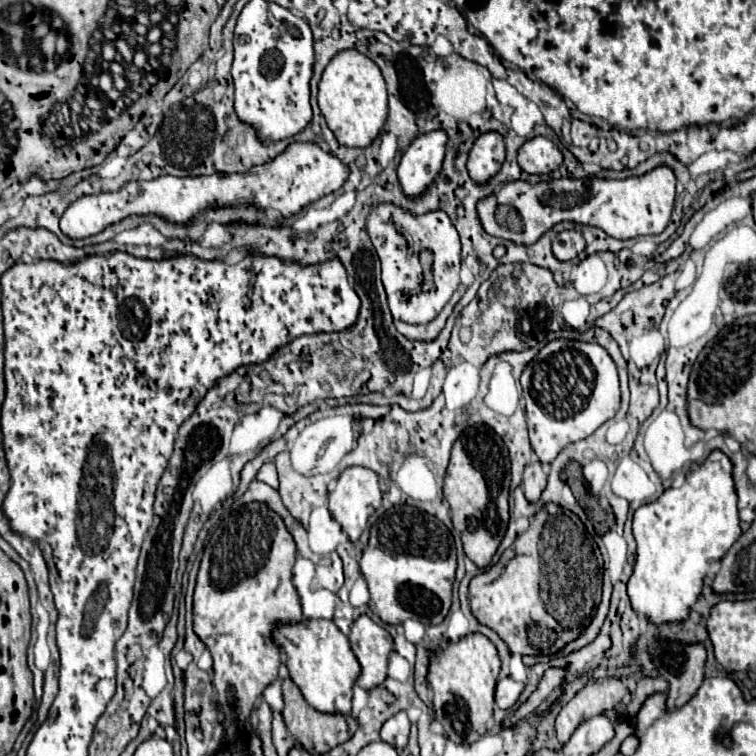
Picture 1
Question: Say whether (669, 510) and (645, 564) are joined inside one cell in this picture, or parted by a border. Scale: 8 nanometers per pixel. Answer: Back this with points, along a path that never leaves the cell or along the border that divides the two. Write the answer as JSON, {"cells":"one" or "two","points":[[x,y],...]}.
{"cells":"one","points":[[674,539]]}

